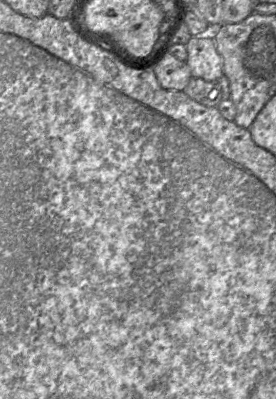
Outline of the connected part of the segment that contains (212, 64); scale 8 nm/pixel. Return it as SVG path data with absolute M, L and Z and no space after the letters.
M192 36L185 46L185 62L193 78L217 82L223 76L222 58L216 50L213 38Z

